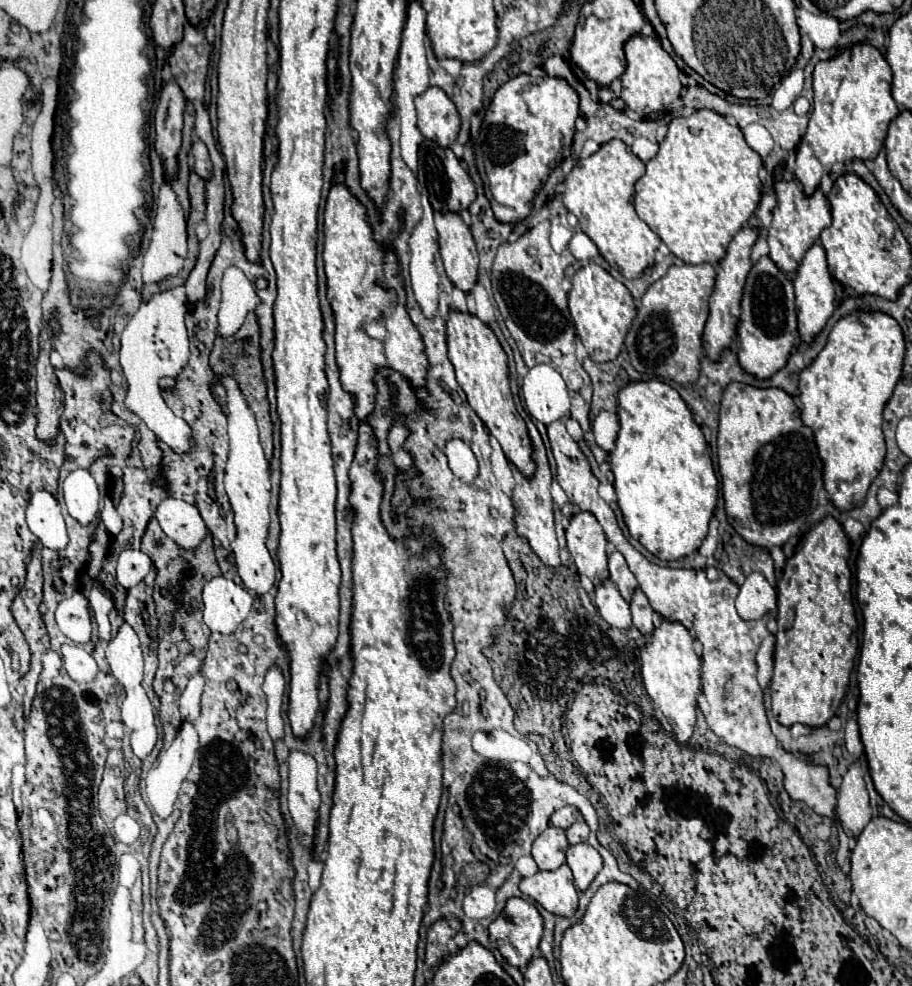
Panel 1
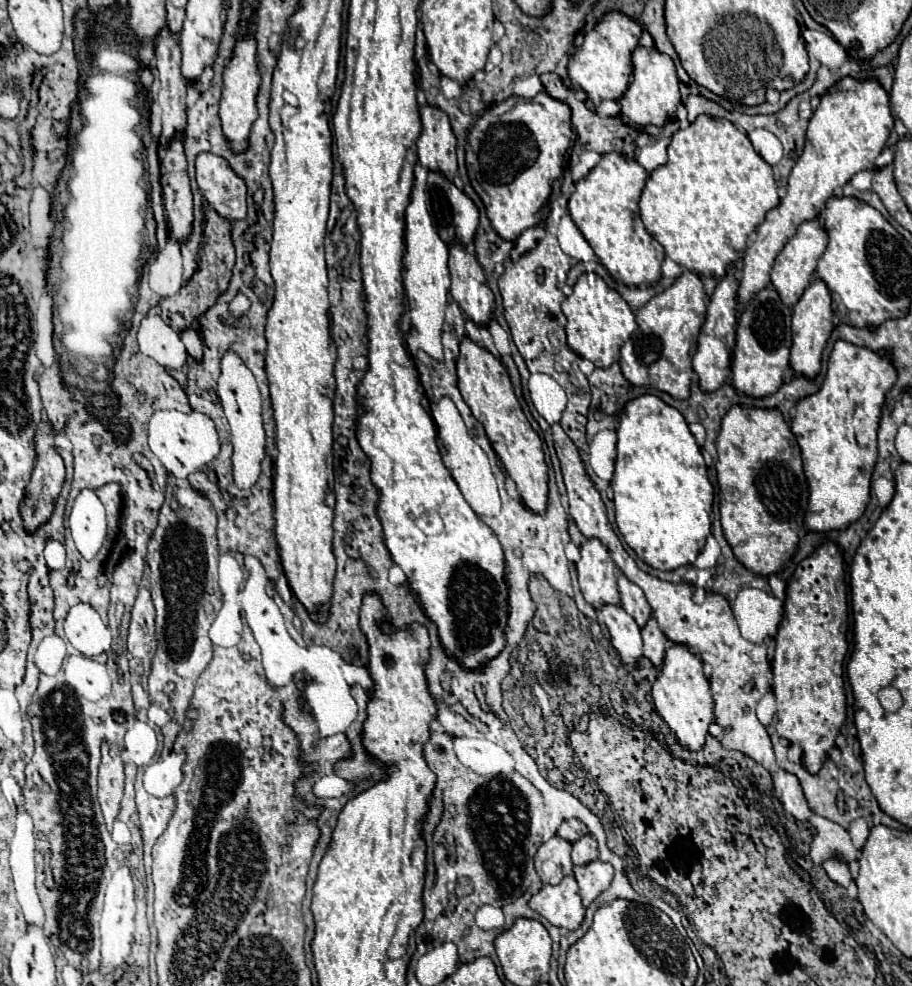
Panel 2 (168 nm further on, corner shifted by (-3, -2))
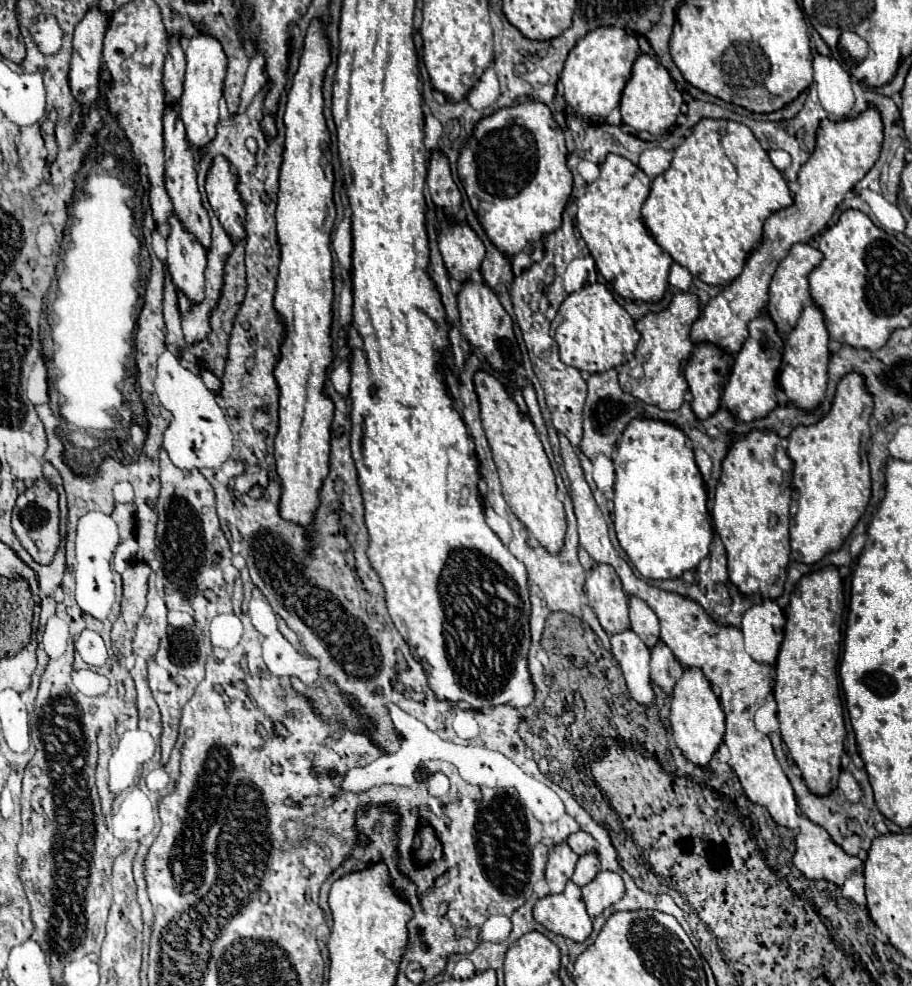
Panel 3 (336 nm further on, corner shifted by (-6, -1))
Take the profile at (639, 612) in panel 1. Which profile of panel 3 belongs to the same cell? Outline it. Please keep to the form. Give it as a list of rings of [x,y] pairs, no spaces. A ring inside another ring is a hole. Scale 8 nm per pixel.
[[[659,639],[657,645],[653,645],[653,649],[651,649],[651,679],[653,679],[653,683],[657,683],[665,693],[671,693],[681,671],[683,671],[683,667],[675,659],[673,651]]]

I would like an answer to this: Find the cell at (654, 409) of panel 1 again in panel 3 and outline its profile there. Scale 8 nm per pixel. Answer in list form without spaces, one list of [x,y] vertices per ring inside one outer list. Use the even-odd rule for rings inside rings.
[[[637,417],[621,433],[615,463],[615,499],[613,499],[613,523],[619,545],[625,549],[629,559],[635,563],[645,579],[675,579],[685,571],[699,565],[703,557],[709,555],[709,545],[713,539],[713,527],[707,509],[707,491],[703,475],[697,467],[695,453],[687,445],[687,435],[673,423],[661,419]]]

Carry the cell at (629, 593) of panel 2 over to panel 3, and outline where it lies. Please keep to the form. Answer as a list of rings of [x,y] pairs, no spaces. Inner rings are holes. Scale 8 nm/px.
[[[629,597],[629,619],[631,619],[631,629],[643,639],[647,647],[653,647],[655,641],[659,639],[659,621],[653,609],[645,605],[639,597]]]

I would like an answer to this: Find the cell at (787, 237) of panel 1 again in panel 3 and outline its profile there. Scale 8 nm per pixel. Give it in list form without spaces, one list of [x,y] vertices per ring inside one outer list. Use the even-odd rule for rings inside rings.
[[[797,243],[791,247],[789,255],[779,263],[771,285],[769,285],[769,315],[775,321],[777,329],[787,335],[795,325],[803,311],[803,307],[809,301],[809,273],[821,265],[821,251],[813,247],[811,243]]]

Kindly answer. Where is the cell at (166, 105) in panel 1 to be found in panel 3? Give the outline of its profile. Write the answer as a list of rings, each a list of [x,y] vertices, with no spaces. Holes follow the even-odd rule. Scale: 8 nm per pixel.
[[[177,215],[169,217],[167,235],[167,271],[173,277],[175,289],[183,291],[189,301],[203,301],[203,271],[205,271],[205,249],[177,225]]]

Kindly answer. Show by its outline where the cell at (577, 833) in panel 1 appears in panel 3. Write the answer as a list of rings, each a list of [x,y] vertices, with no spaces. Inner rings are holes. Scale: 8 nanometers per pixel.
[[[589,851],[585,855],[579,857],[577,861],[577,867],[575,867],[575,875],[573,875],[573,883],[583,887],[587,885],[597,873],[601,871],[601,863],[599,863],[599,857],[595,851]]]

